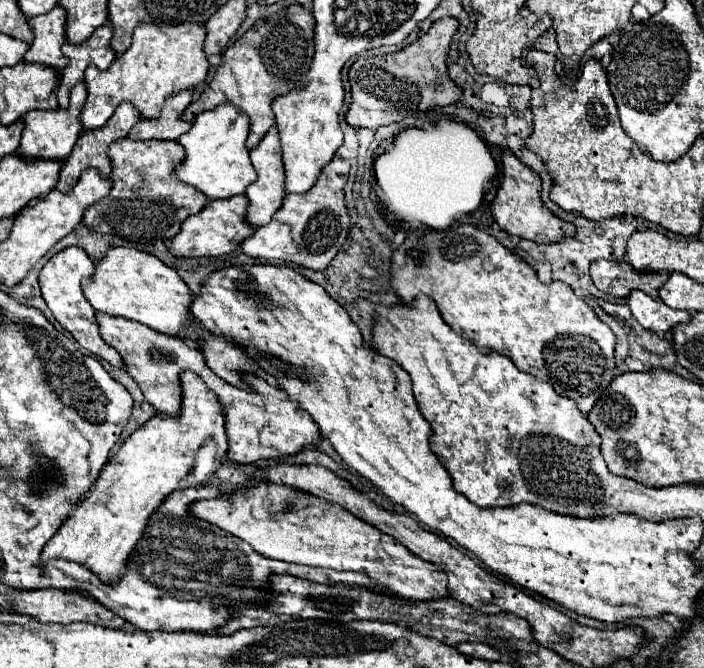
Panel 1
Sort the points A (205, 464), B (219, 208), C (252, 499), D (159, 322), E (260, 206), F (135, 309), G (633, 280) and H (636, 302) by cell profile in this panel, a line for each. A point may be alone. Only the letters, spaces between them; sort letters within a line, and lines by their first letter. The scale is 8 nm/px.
A
B
C
D F
E
G
H

